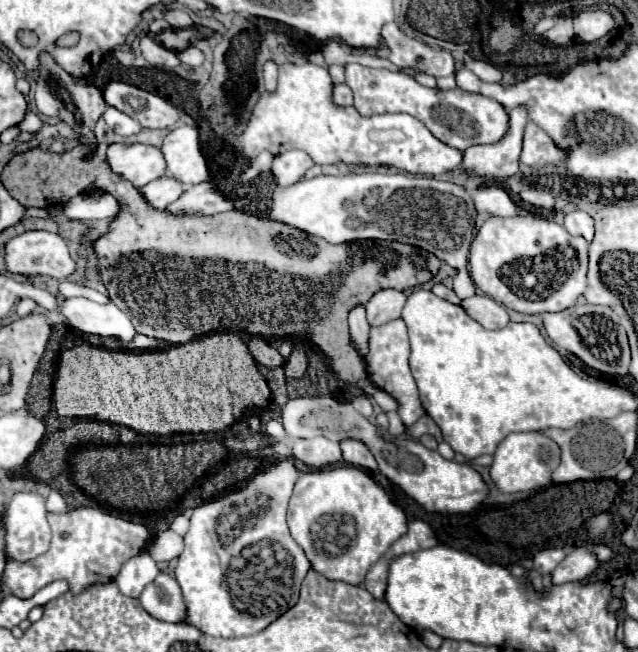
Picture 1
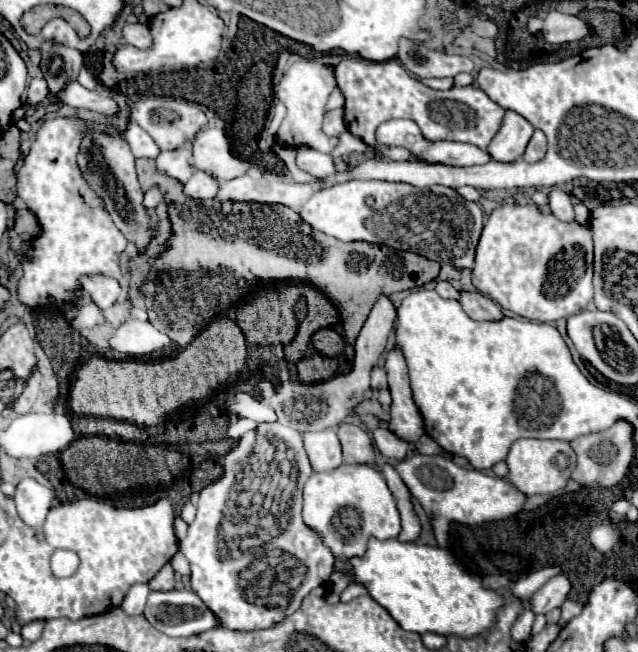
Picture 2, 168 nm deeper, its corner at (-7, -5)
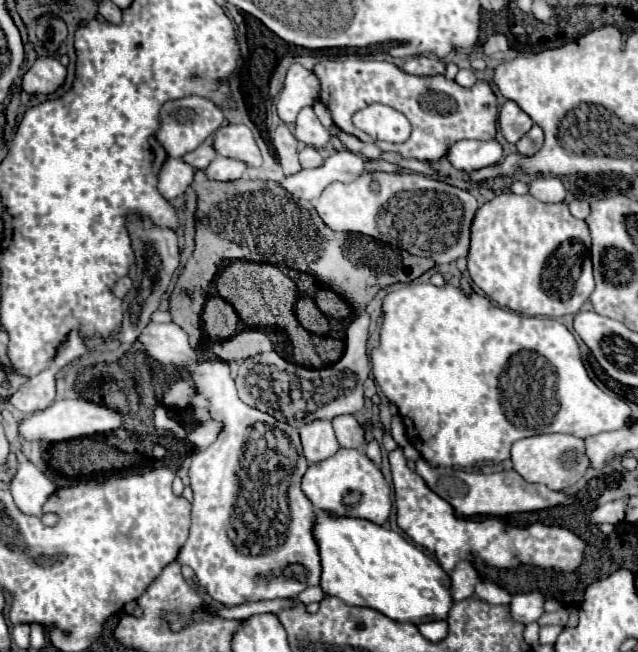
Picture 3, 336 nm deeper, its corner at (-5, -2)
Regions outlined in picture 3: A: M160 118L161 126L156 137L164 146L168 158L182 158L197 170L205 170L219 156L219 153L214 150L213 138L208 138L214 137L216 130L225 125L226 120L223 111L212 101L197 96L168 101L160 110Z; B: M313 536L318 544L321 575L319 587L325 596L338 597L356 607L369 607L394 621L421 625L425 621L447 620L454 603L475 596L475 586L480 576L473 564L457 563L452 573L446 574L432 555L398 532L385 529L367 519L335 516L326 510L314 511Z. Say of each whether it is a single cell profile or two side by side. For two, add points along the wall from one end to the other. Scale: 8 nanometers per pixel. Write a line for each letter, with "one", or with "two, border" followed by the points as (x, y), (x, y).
A: two, border (207, 139), (193, 150), (180, 157)
B: two, border (449, 574), (448, 589), (454, 602)

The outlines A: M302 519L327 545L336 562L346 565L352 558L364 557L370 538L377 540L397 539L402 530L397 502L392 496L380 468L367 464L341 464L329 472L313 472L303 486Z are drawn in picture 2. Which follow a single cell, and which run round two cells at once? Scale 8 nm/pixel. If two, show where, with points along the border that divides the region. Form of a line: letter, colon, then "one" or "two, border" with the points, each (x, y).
A: one

